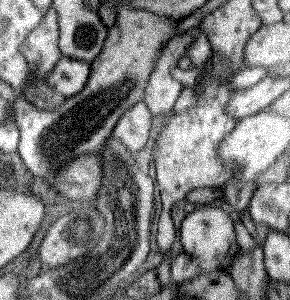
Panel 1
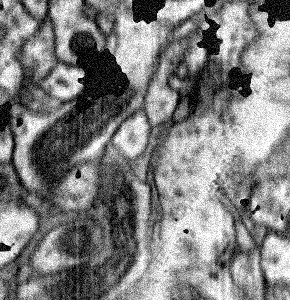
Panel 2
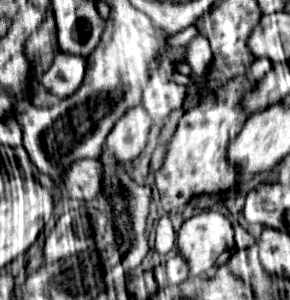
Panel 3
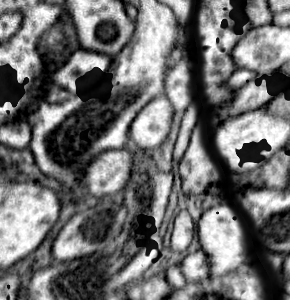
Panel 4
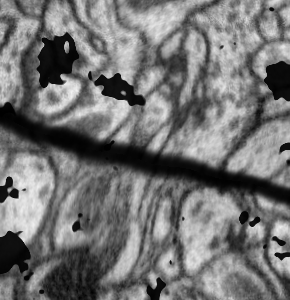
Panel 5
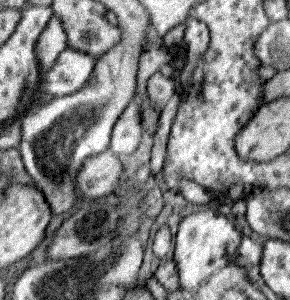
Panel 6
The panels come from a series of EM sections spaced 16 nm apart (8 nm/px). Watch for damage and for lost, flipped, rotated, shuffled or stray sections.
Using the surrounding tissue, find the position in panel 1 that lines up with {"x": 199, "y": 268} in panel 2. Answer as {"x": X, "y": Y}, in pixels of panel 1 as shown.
{"x": 200, "y": 278}

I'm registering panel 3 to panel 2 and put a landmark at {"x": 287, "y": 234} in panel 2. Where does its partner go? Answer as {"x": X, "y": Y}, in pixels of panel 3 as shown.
{"x": 283, "y": 229}

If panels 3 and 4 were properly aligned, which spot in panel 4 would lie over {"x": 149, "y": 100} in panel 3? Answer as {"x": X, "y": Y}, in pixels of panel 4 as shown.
{"x": 172, "y": 90}

